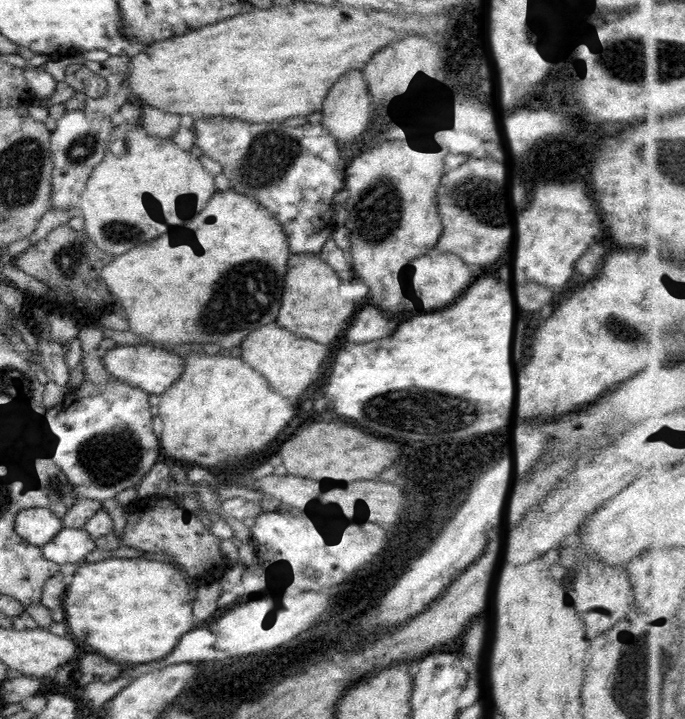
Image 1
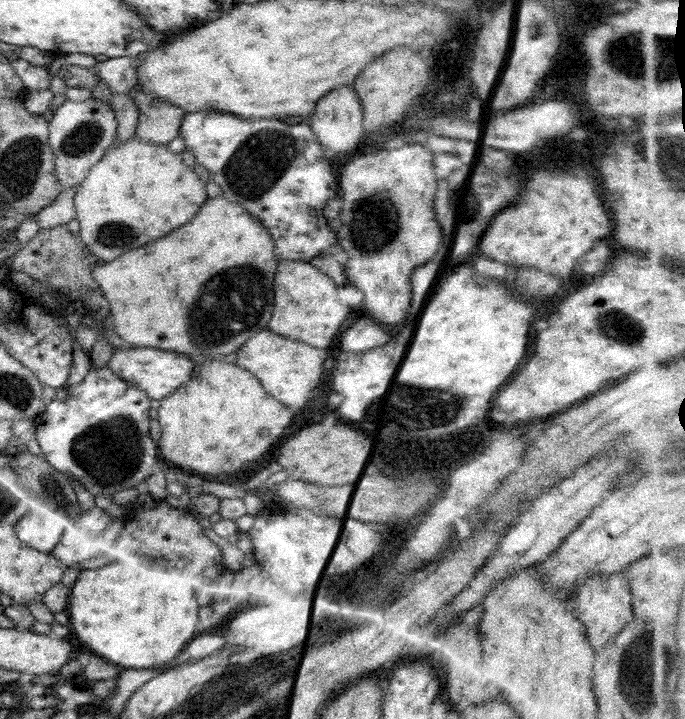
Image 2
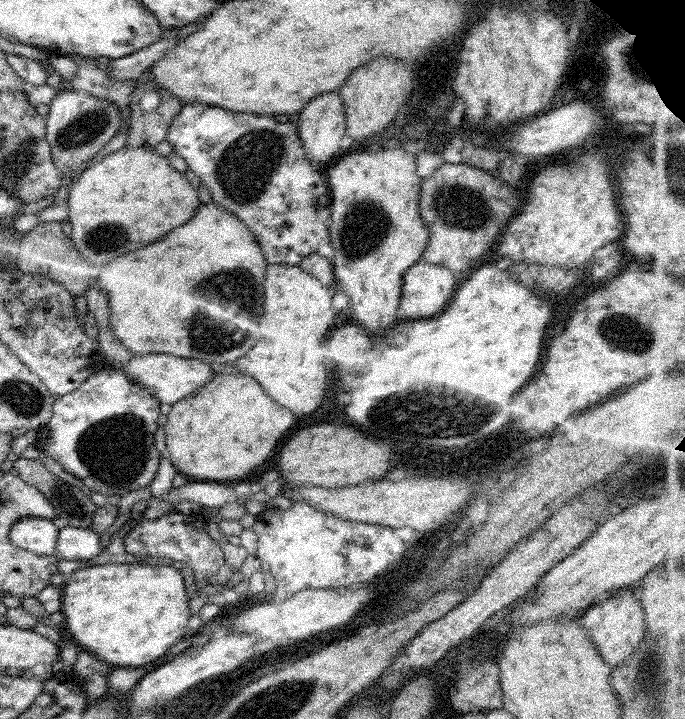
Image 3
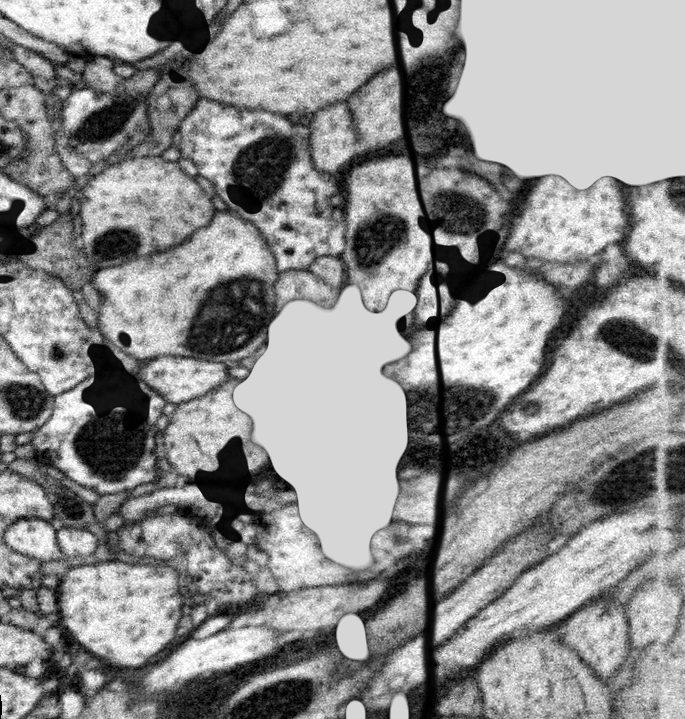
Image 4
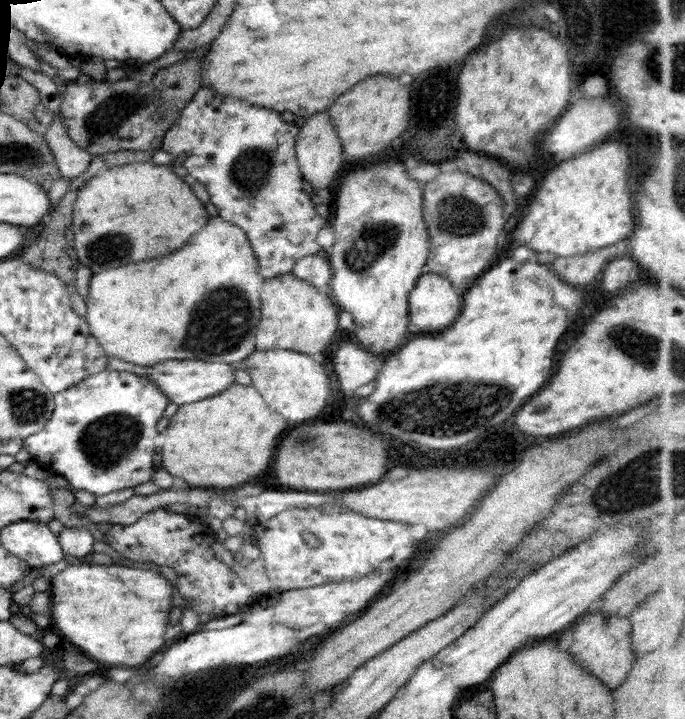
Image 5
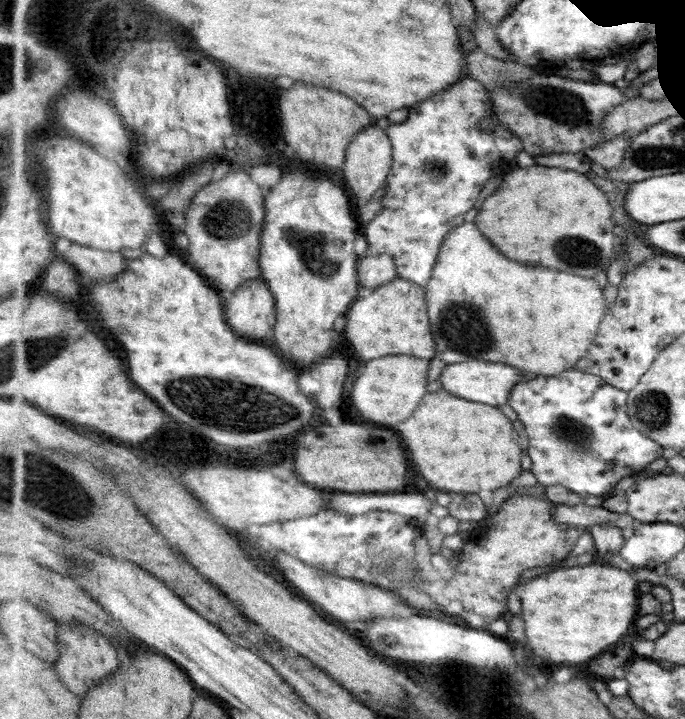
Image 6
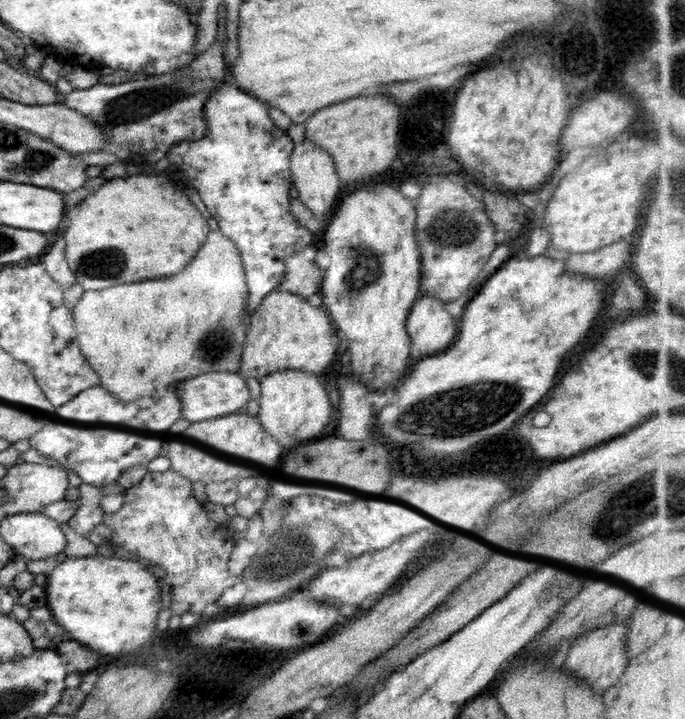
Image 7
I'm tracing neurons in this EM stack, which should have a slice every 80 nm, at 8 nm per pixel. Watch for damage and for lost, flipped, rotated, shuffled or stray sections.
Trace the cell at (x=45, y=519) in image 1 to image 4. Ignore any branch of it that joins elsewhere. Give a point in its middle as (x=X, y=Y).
(x=35, y=538)

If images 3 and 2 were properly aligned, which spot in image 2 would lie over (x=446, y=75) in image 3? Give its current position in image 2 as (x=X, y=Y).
(x=460, y=79)

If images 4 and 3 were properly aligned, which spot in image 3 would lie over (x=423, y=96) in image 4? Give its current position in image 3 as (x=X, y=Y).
(x=430, y=93)

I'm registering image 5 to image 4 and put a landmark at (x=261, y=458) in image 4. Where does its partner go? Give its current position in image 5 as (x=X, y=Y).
(x=256, y=458)

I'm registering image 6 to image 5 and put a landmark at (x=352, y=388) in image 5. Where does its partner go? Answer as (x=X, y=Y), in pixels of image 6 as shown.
(x=332, y=388)

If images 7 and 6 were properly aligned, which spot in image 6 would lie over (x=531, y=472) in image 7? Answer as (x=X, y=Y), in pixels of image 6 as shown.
(x=149, y=460)

